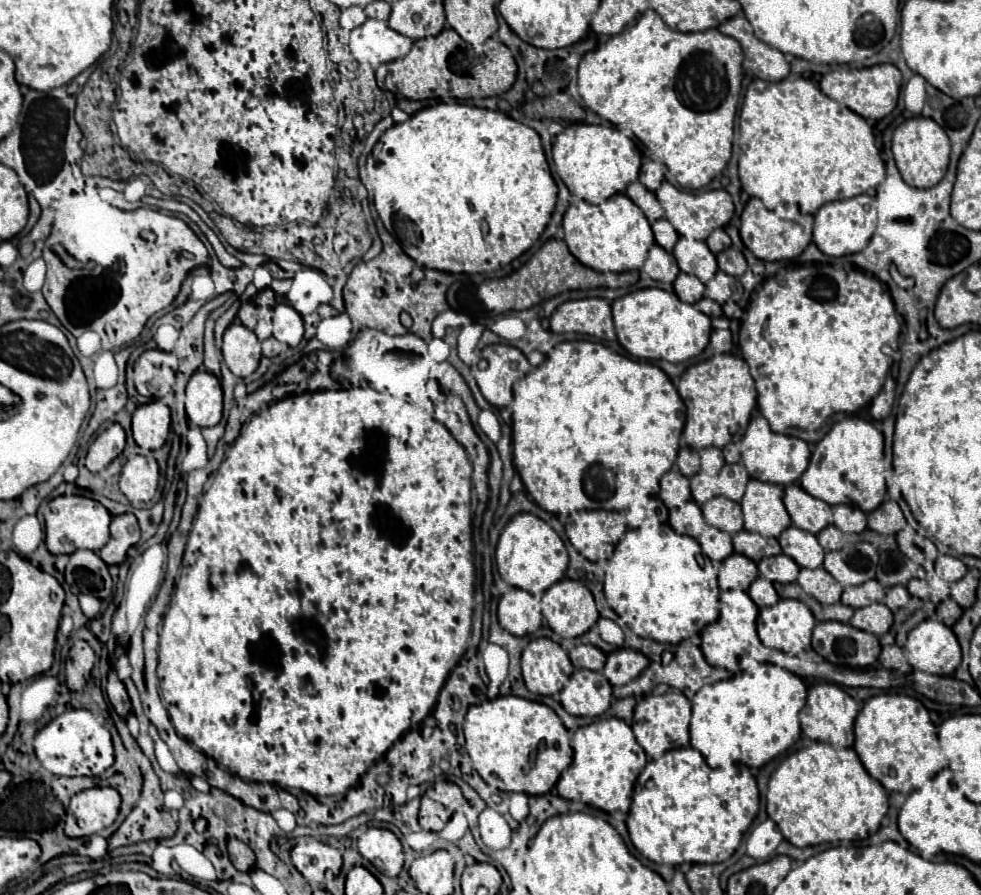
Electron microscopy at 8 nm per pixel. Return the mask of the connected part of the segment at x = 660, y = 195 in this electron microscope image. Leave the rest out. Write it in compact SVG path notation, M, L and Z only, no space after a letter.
M663 181L663 185L659 187L659 191L655 195L661 201L661 207L665 209L665 217L669 219L669 223L673 223L675 231L687 239L705 241L713 229L725 227L733 217L731 195L723 189L707 191L707 193L687 193L687 191L673 187L671 183Z

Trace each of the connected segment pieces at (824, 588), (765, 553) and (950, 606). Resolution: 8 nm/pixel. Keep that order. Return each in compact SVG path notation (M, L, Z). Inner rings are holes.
M817 567L817 569L801 569L797 581L819 603L833 605L833 603L837 603L841 599L841 593L843 593L841 583L837 583L833 579L833 575L829 575L823 567Z
M737 531L737 535L733 535L733 545L735 551L753 559L755 563L761 561L763 557L771 557L771 555L779 555L781 547L777 543L777 539L769 539L769 537L761 537L757 533L751 531Z
M945 599L937 605L937 619L949 627L961 617L961 613L963 613L963 609L953 599Z

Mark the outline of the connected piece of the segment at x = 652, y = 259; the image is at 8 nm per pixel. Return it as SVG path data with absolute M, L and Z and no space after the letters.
M657 245L651 247L643 269L651 279L665 281L665 283L673 283L675 277L679 275L679 267L677 267L673 255L669 251L665 251L663 247L657 247Z

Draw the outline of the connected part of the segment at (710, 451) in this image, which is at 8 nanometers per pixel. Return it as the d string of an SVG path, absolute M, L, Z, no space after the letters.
M705 447L705 451L699 451L699 455L701 455L701 469L709 475L717 475L725 465L723 453L717 447Z

